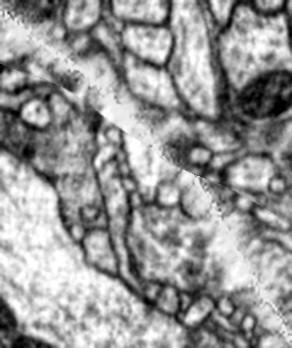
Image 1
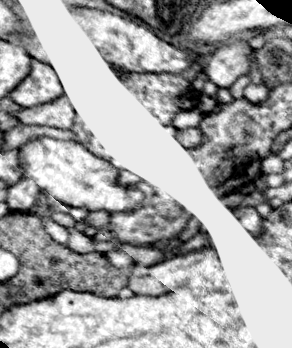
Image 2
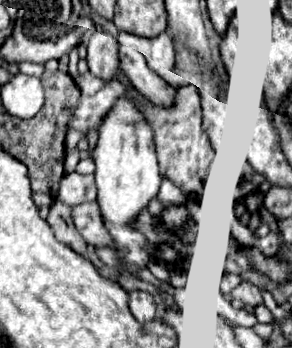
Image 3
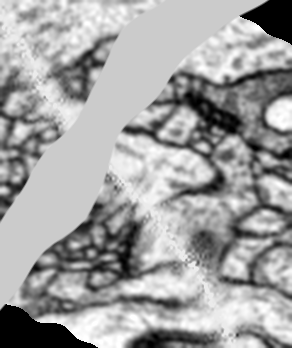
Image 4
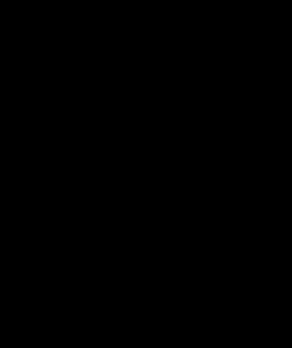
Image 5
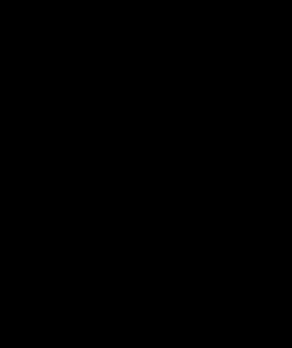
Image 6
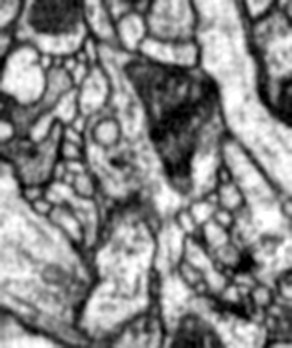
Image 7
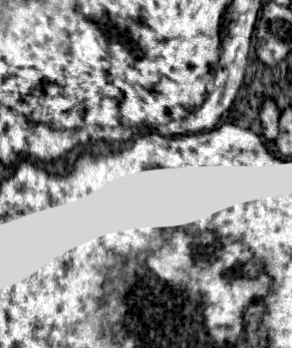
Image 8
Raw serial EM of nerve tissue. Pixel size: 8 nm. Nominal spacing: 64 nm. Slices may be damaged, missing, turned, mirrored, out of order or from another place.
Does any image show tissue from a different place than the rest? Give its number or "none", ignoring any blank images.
8

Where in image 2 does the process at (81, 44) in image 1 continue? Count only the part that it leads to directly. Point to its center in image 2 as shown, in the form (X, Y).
(15, 138)

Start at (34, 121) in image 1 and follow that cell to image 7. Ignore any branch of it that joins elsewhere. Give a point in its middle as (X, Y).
(23, 80)

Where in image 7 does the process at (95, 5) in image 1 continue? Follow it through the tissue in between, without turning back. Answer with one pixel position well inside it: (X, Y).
(94, 95)

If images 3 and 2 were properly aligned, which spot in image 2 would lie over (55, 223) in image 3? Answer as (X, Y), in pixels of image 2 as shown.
(140, 288)

